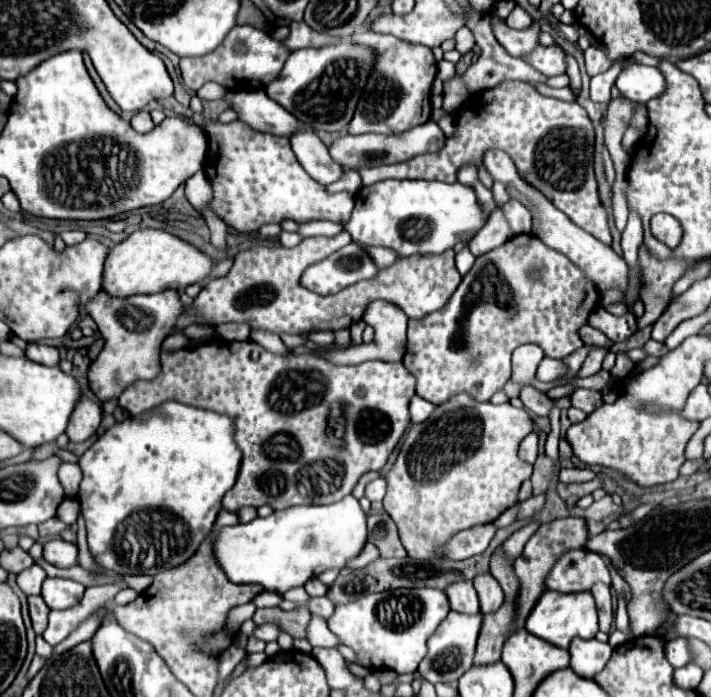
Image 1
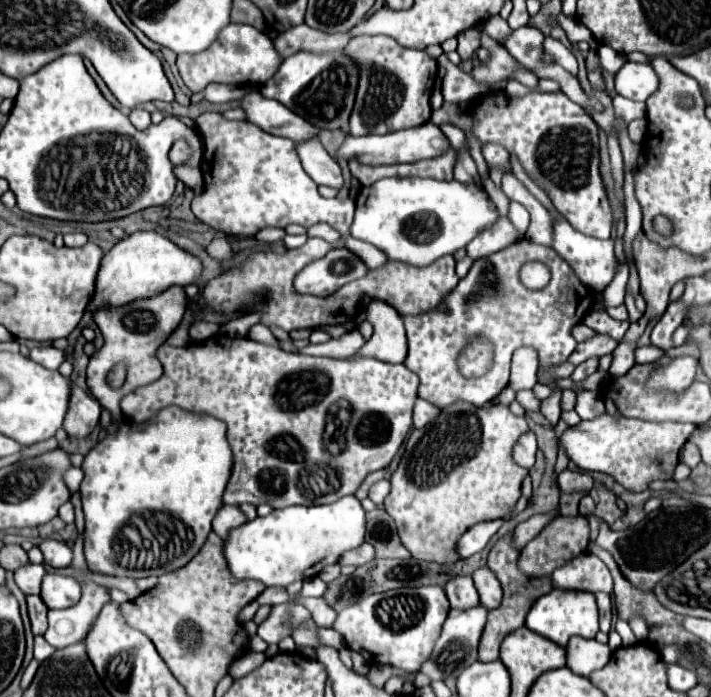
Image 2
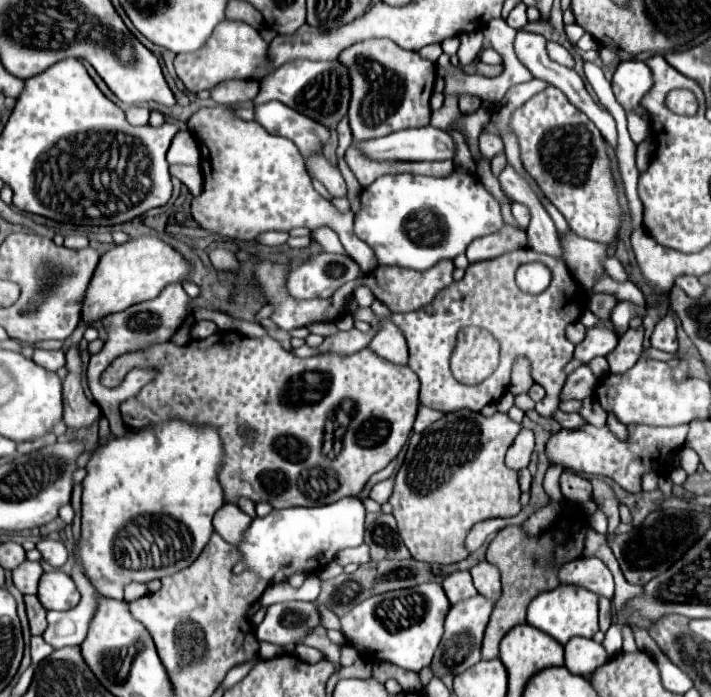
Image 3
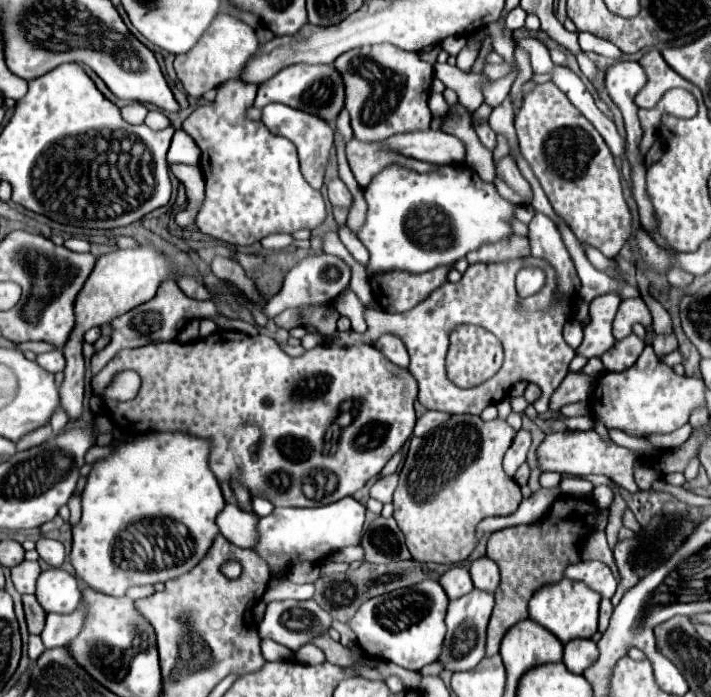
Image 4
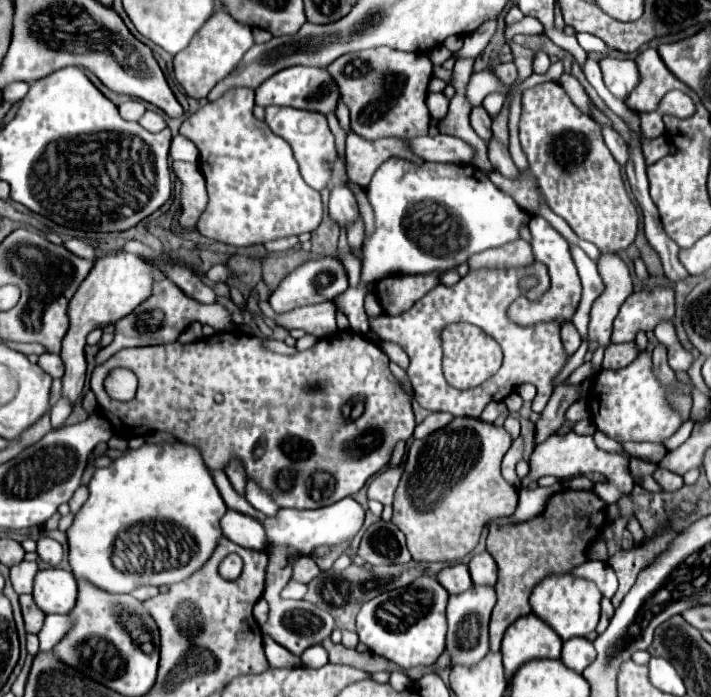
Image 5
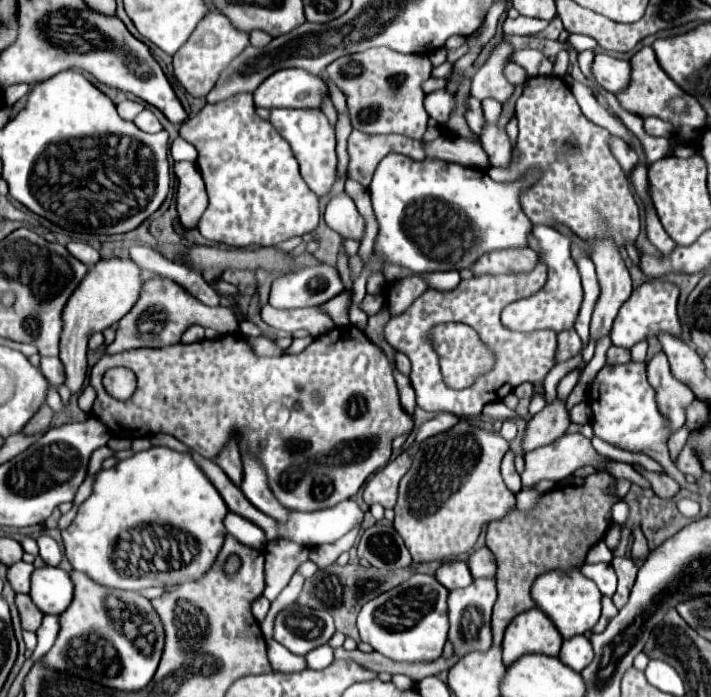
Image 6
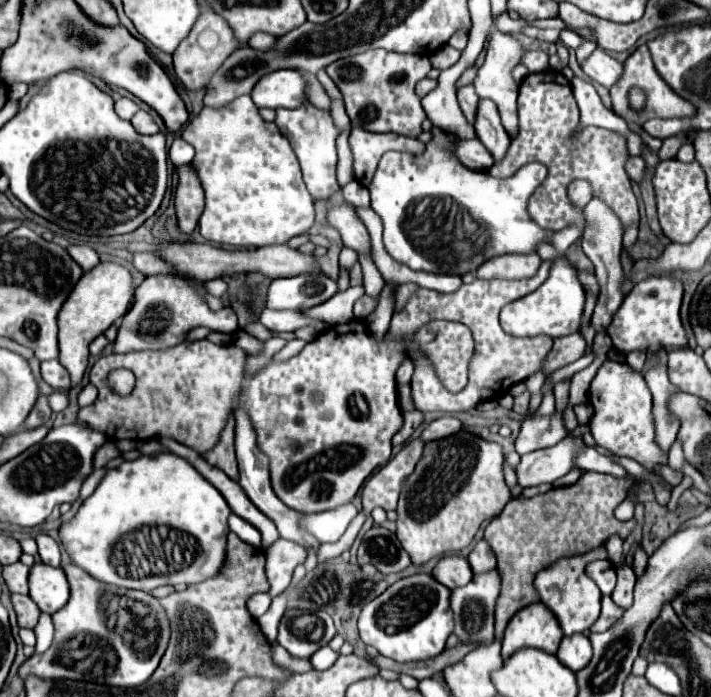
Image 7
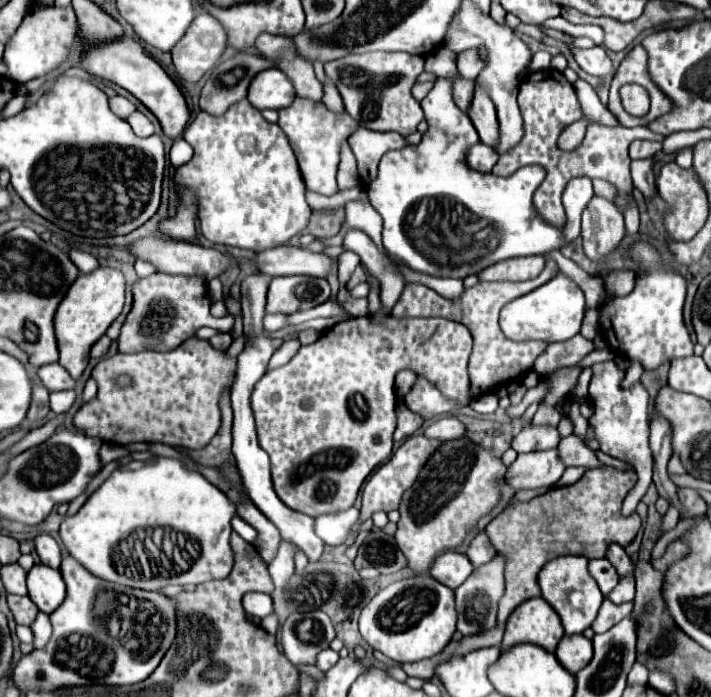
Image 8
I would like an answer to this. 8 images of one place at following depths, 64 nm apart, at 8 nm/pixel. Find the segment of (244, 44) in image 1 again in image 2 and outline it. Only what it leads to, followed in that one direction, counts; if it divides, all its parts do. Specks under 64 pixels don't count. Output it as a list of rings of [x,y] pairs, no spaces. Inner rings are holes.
[[[232,24],[222,30],[222,38],[204,50],[202,54],[182,54],[178,56],[178,70],[184,84],[192,92],[200,92],[210,82],[218,84],[232,84],[232,86],[262,86],[266,84],[282,64],[280,52],[274,48],[274,42],[260,30],[248,24]]]

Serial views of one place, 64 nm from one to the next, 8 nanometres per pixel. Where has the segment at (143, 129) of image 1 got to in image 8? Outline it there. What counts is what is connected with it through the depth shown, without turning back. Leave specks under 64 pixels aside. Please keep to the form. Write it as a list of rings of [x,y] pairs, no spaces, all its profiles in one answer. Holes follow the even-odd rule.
[[[114,96],[114,98],[110,98],[110,108],[112,108],[112,112],[114,112],[116,116],[120,116],[120,118],[124,118],[124,120],[136,110],[136,106],[134,106],[128,98],[124,98],[124,96]]]

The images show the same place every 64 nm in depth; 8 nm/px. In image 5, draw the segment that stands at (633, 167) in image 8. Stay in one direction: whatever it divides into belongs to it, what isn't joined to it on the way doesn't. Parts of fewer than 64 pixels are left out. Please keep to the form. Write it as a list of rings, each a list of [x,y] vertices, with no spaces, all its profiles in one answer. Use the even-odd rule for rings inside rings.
[[[600,124],[600,128],[602,128],[604,142],[606,142],[606,146],[610,148],[612,156],[616,158],[616,162],[618,162],[620,166],[624,166],[626,160],[628,160],[628,146],[626,146],[626,140],[624,140],[610,124]]]

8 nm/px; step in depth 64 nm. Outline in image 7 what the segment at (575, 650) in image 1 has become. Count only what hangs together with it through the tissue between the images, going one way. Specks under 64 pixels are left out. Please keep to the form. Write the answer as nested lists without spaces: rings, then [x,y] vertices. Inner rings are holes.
[[[574,634],[570,638],[562,638],[558,648],[558,660],[568,666],[572,672],[582,670],[592,658],[590,640],[584,634]]]

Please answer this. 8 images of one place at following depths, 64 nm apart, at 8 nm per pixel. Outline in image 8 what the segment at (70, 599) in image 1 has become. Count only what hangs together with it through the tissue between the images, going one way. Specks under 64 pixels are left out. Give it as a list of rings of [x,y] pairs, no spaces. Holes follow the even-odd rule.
[[[34,564],[28,572],[28,596],[42,612],[52,614],[66,598],[66,584],[60,570]]]

